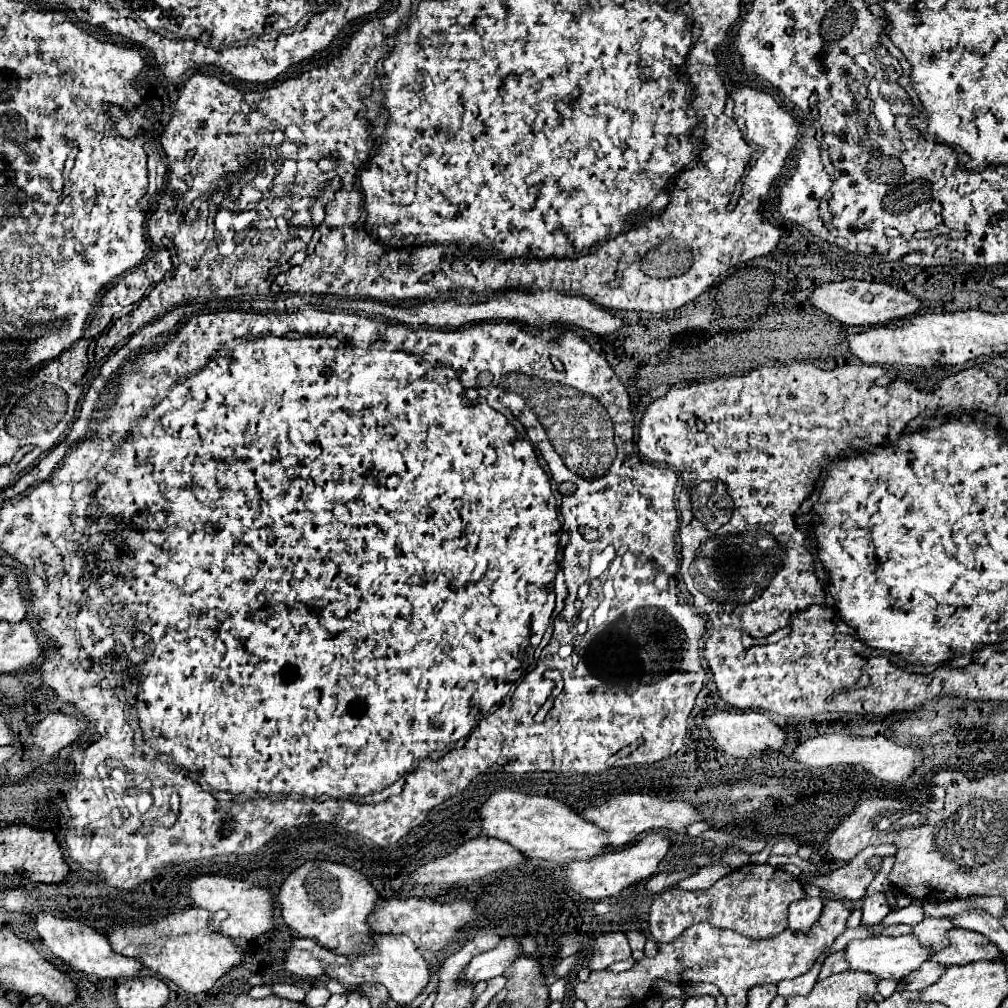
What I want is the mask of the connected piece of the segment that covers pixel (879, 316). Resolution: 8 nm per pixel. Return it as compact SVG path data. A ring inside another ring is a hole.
M842 281L842 283L822 283L816 287L808 301L822 313L834 317L844 325L886 325L892 319L902 319L912 315L920 309L920 301L910 293L898 291L886 283L872 283L872 281Z

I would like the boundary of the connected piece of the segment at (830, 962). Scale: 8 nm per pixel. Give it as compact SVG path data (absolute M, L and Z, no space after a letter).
M844 949L842 951L838 951L838 953L832 953L826 961L824 961L824 965L822 965L822 971L820 971L820 975L818 975L818 979L826 979L828 975L832 975L832 973L840 973L840 971L846 971L848 969L848 961L846 961L846 957L844 957Z

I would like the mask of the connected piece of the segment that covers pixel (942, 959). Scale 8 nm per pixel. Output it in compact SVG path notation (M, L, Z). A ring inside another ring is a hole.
M952 929L952 933L948 933L948 939L952 945L932 955L932 961L944 967L968 965L982 959L988 959L988 961L1002 959L1000 949L982 933L968 931L968 929Z

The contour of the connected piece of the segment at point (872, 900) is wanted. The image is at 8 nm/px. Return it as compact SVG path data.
M874 893L864 897L862 903L862 925L878 925L890 913L890 905L884 893Z

